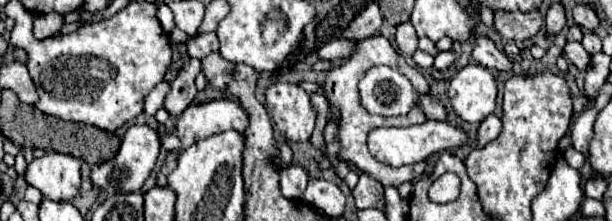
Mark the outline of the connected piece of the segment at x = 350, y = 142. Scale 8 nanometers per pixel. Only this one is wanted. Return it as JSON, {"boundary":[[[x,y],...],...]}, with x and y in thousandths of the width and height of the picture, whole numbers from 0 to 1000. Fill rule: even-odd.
{"boundary":[[[616,158],[616,167],[603,167],[603,176],[593,176],[587,186],[580,240],[574,249],[574,267],[564,285],[564,294],[551,294],[544,303],[538,330],[534,330],[534,357],[531,357],[531,421],[538,439],[538,466],[554,484],[557,493],[557,566],[554,566],[554,629],[557,629],[557,719],[577,738],[587,774],[593,783],[603,783],[606,801],[613,801],[619,828],[626,828],[629,846],[632,837],[645,837],[652,846],[655,828],[662,819],[678,819],[685,810],[694,765],[698,765],[698,729],[688,729],[688,738],[675,738],[675,747],[662,747],[662,756],[632,756],[619,729],[613,729],[613,710],[603,692],[600,674],[600,611],[606,584],[613,575],[639,575],[639,566],[678,566],[678,557],[694,557],[698,529],[691,511],[691,493],[685,475],[678,475],[665,520],[652,520],[652,529],[619,529],[619,520],[609,520],[603,511],[593,475],[590,475],[590,439],[587,439],[587,367],[590,348],[606,312],[606,303],[616,303],[616,294],[632,294],[639,312],[649,312],[652,330],[658,330],[662,348],[668,348],[675,403],[685,421],[685,430],[701,430],[701,385],[694,367],[694,348],[678,312],[672,303],[642,213],[639,195],[626,167],[626,158]]]}

